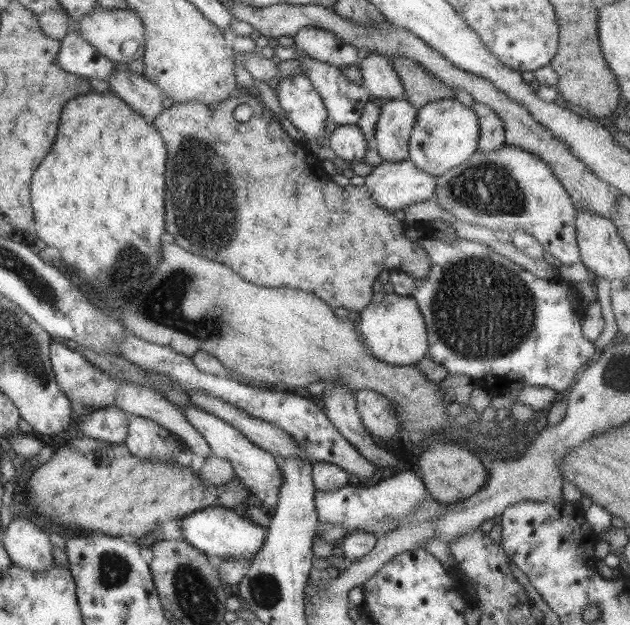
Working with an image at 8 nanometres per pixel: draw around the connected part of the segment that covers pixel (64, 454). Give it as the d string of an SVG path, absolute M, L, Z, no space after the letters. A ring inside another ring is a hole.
M83 437L83 439L71 439L69 443L65 443L59 451L55 451L55 455L39 466L39 469L35 473L31 473L27 479L27 504L28 509L31 507L33 511L37 511L39 515L45 515L45 519L49 523L55 523L55 525L63 525L65 529L79 529L79 531L91 531L91 533L103 533L109 537L125 537L125 535L133 535L133 537L139 538L146 533L153 531L161 523L171 520L181 520L183 517L190 515L198 510L209 508L210 506L218 506L221 508L231 509L238 513L241 517L246 516L246 510L249 505L245 505L245 502L249 499L250 491L237 479L229 480L219 486L205 487L201 484L201 480L197 478L197 473L194 473L189 466L181 466L177 462L163 462L163 460L141 460L137 457L129 454L129 451L124 445L113 445L99 440Z

